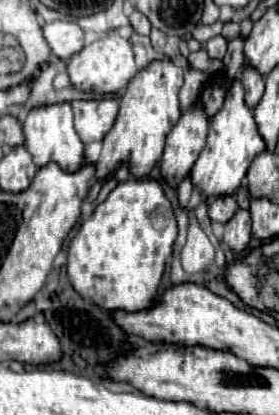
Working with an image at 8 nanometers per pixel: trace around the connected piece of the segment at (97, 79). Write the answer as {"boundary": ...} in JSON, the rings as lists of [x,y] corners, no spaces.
{"boundary":[[[111,30],[99,40],[95,40],[93,44],[85,46],[75,56],[71,56],[67,70],[69,70],[71,84],[77,90],[97,92],[97,94],[115,94],[127,86],[127,80],[131,80],[131,76],[135,76],[137,66],[135,66],[131,42],[127,38],[121,38],[117,30]]]}

